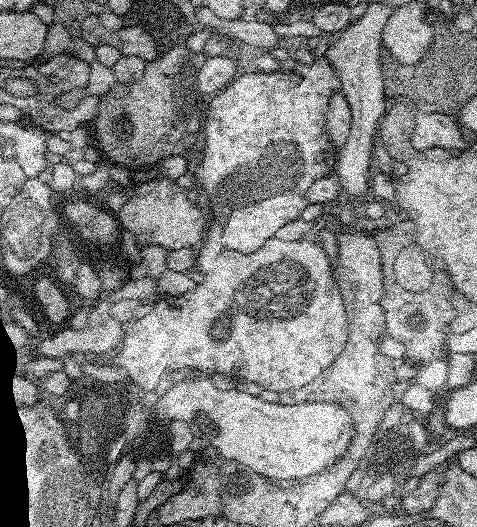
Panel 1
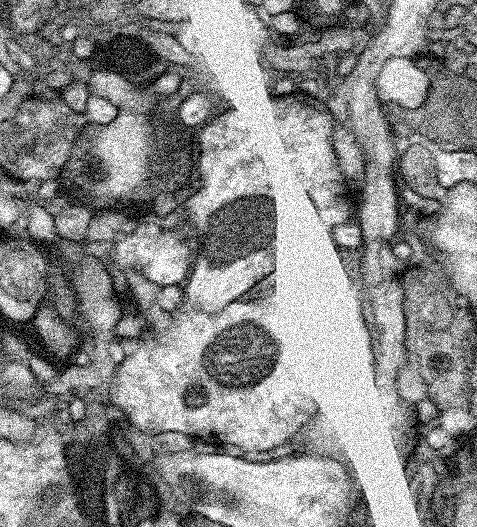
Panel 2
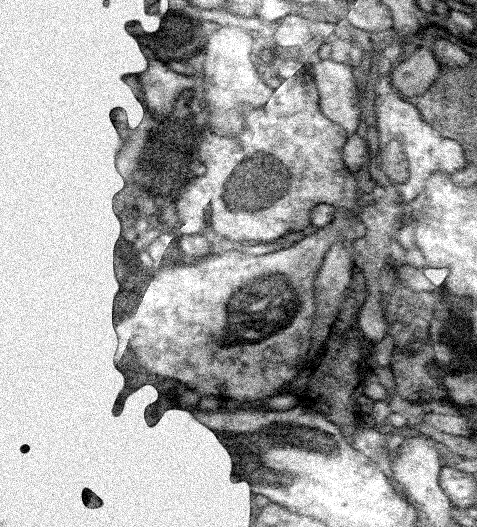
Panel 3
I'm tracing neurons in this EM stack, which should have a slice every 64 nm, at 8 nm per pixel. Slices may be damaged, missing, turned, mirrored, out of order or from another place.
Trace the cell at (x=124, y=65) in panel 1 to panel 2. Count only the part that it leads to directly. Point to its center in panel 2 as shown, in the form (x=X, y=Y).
(x=101, y=111)

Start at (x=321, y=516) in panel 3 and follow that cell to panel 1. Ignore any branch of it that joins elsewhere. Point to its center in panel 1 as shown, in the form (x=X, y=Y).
(x=283, y=442)

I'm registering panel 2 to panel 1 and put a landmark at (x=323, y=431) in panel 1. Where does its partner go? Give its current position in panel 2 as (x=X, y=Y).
(x=311, y=488)

